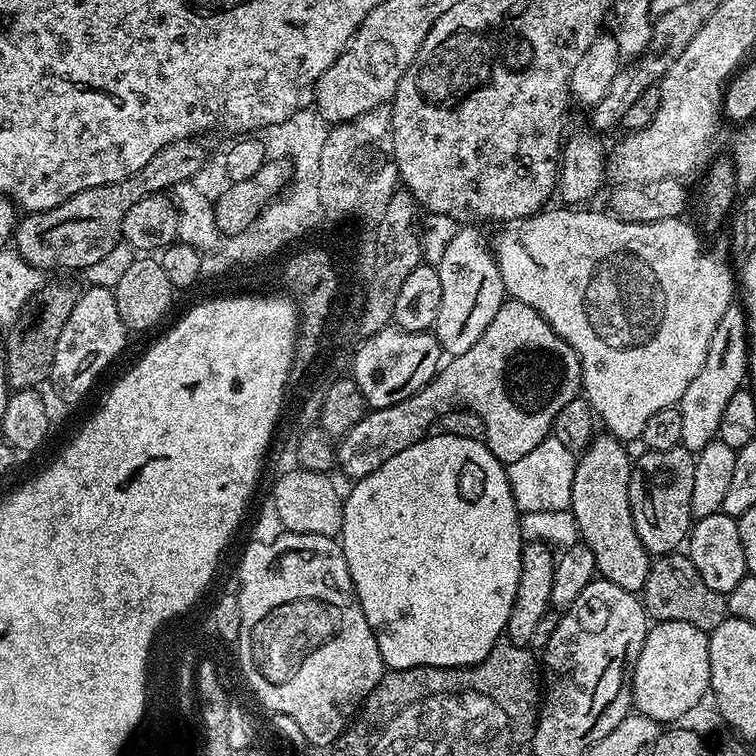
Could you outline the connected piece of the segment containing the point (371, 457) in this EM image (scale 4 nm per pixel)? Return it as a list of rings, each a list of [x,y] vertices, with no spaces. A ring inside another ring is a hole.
[[[508,298],[505,299],[504,305],[498,310],[498,314],[494,314],[494,322],[490,322],[490,326],[486,326],[486,334],[482,334],[482,338],[478,338],[478,342],[474,342],[474,346],[470,346],[470,350],[466,350],[466,354],[451,357],[451,359],[437,371],[435,378],[433,378],[422,391],[418,394],[414,394],[408,400],[394,402],[394,406],[373,408],[365,411],[364,417],[362,417],[347,434],[339,437],[338,447],[336,448],[336,462],[339,471],[342,470],[349,476],[349,481],[355,482],[362,478],[366,478],[366,474],[378,470],[378,466],[382,466],[382,462],[390,462],[390,458],[394,458],[394,454],[398,454],[398,450],[406,450],[406,446],[410,446],[414,442],[424,439],[426,433],[431,429],[428,427],[430,427],[439,416],[446,415],[451,408],[469,408],[469,410],[472,411],[482,423],[484,423],[484,433],[482,433],[484,443],[487,444],[489,450],[500,459],[501,464],[507,466],[518,461],[518,458],[525,457],[534,446],[538,446],[540,442],[548,438],[552,430],[554,418],[558,418],[558,410],[562,410],[562,406],[566,406],[566,402],[577,399],[577,397],[581,395],[581,392],[580,359],[575,350],[573,350],[573,348],[569,346],[546,321],[544,321],[542,314],[538,314],[538,310],[534,310],[522,302]]]

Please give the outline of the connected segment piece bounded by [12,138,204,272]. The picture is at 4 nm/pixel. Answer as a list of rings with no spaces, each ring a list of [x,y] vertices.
[[[196,138],[179,140],[154,154],[140,172],[117,184],[103,184],[79,191],[66,202],[50,210],[23,215],[13,232],[14,250],[22,259],[43,272],[60,266],[64,270],[83,272],[97,267],[105,254],[121,243],[120,223],[126,210],[143,196],[163,193],[173,184],[182,184],[196,178],[204,164],[204,148]]]

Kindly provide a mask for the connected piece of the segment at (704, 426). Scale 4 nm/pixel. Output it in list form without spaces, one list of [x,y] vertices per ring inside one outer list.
[[[733,302],[726,306],[718,327],[714,330],[714,338],[710,338],[710,350],[706,350],[706,362],[702,362],[702,370],[698,370],[698,378],[686,386],[686,394],[682,394],[678,405],[682,414],[681,445],[695,454],[702,451],[711,440],[717,439],[722,414],[727,403],[739,388],[745,387],[748,370],[748,313],[743,303]]]

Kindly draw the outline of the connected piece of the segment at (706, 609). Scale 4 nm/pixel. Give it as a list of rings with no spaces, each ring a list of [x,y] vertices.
[[[680,550],[669,552],[666,556],[657,556],[651,561],[649,574],[646,575],[646,582],[642,591],[642,603],[644,611],[653,621],[690,622],[690,626],[698,626],[698,630],[706,633],[722,626],[722,622],[729,617],[725,593],[710,590],[710,586],[706,586],[706,582],[702,582],[702,574],[698,574],[698,570],[694,570],[694,562]]]

